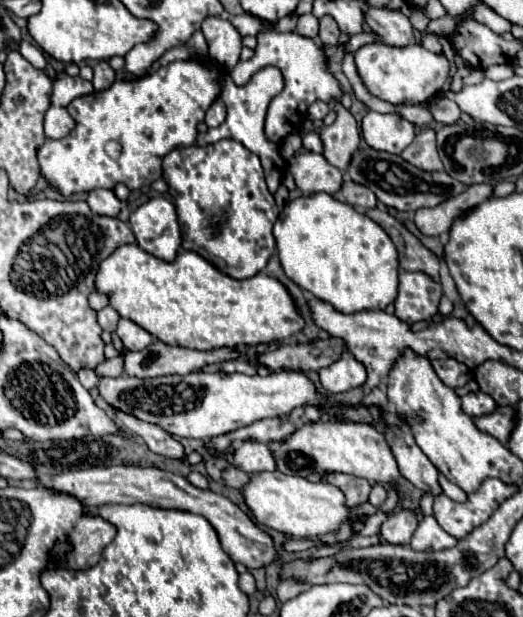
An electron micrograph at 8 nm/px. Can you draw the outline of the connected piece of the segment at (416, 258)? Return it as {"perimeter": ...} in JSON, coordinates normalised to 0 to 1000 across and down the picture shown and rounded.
{"perimeter":[[[706,339],[702,348],[732,368],[732,374],[748,384],[763,407],[763,429],[774,439],[809,439],[824,449],[836,449],[839,455],[839,420],[786,378],[774,371],[771,361],[763,361],[751,348],[744,348],[732,339]]]}

